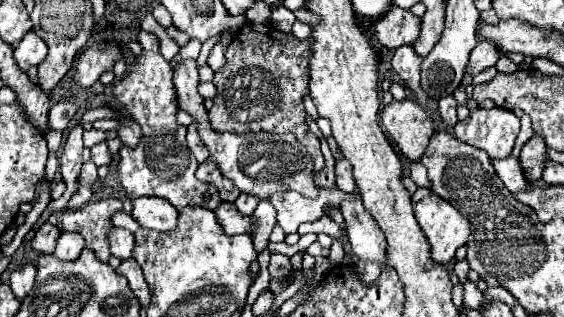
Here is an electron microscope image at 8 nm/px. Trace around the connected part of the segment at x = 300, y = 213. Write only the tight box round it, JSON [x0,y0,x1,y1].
[269,188,347,234]

